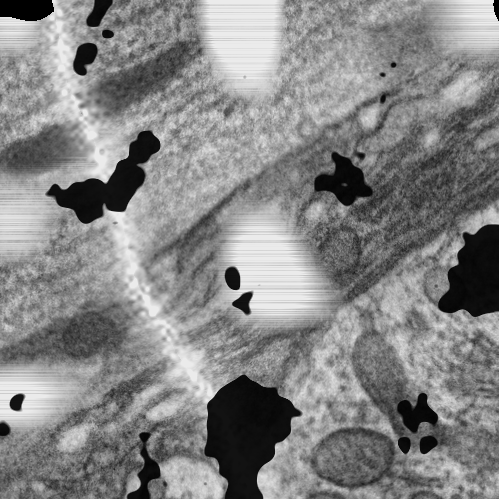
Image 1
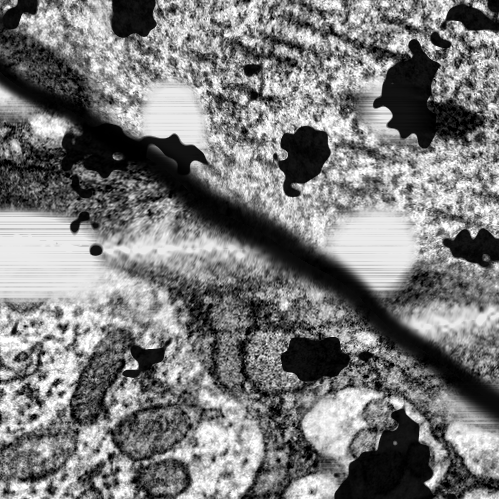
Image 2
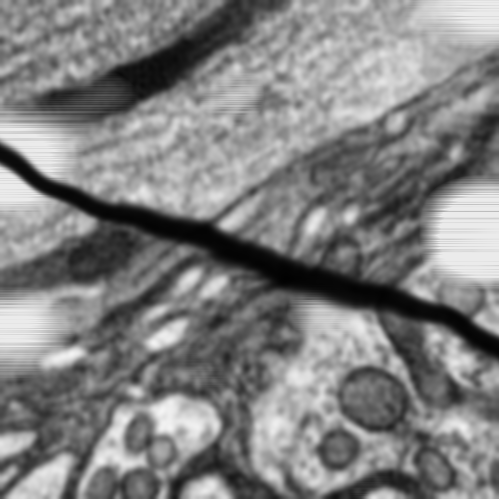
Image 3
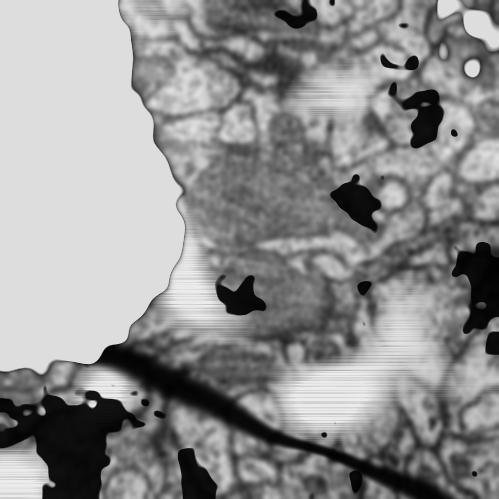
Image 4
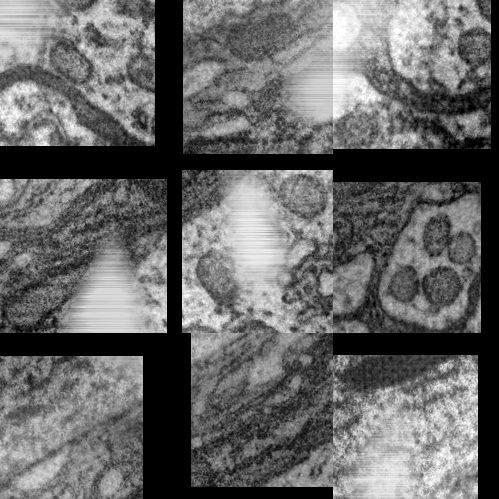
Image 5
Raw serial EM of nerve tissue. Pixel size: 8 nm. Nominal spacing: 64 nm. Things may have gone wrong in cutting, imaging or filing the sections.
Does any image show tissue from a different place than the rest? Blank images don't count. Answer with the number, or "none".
4

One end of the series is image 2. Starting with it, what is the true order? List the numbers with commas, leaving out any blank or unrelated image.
2, 1, 3, 5

